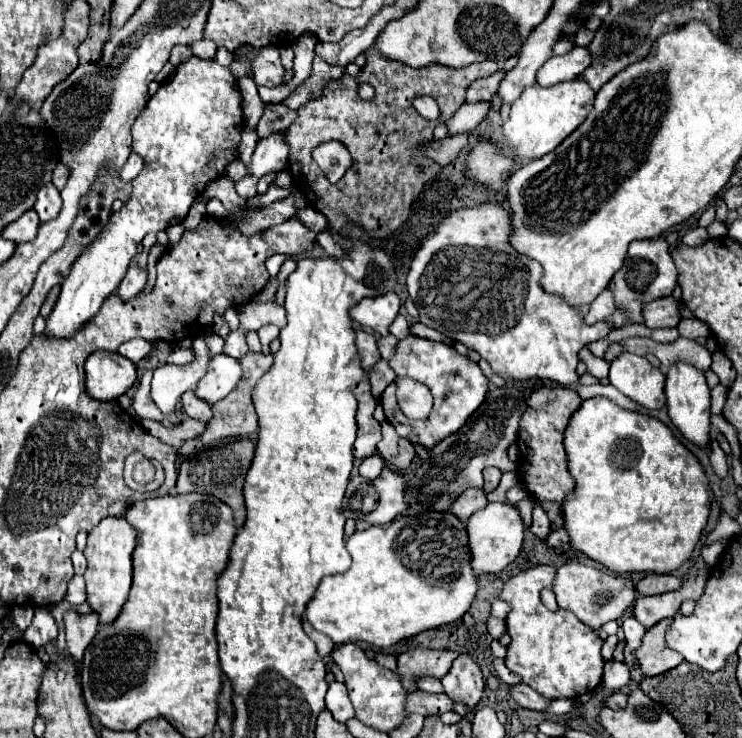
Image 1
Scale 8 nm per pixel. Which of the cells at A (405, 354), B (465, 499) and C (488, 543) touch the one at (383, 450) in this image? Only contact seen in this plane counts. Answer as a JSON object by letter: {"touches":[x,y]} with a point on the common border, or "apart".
{"A":{"touches":[397,433]},"B":"apart","C":"apart"}

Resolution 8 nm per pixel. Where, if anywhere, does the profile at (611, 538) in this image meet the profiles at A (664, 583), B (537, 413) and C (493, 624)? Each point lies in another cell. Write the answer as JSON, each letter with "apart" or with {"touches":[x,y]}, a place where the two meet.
{"A":{"touches":[658,573]},"B":{"touches":[566,464]},"C":"apart"}

